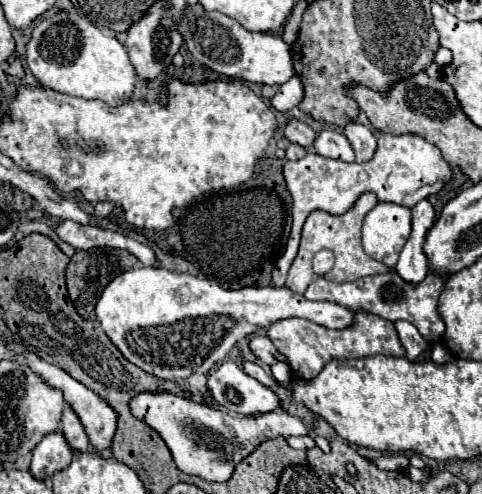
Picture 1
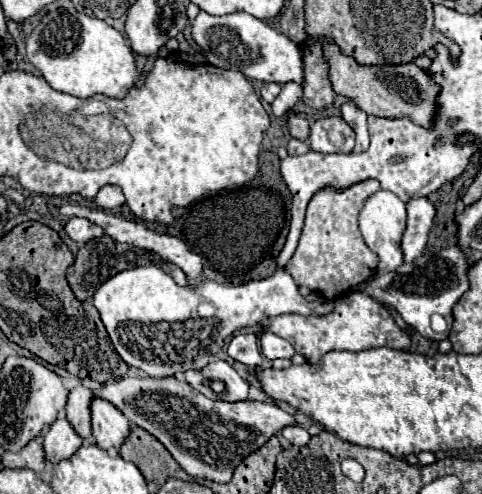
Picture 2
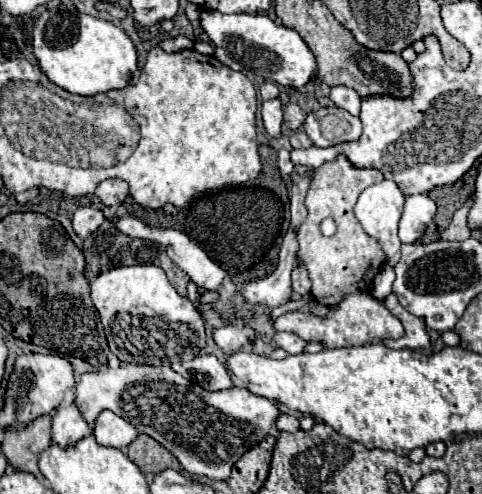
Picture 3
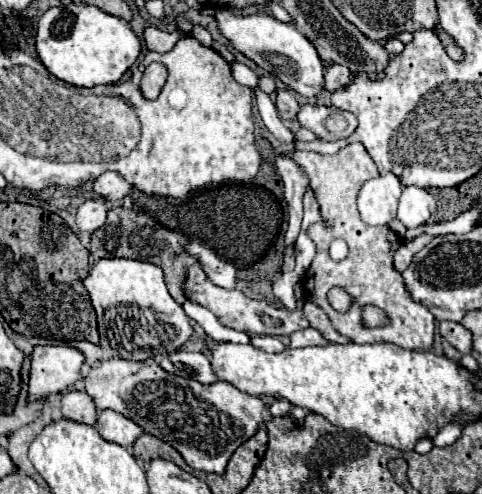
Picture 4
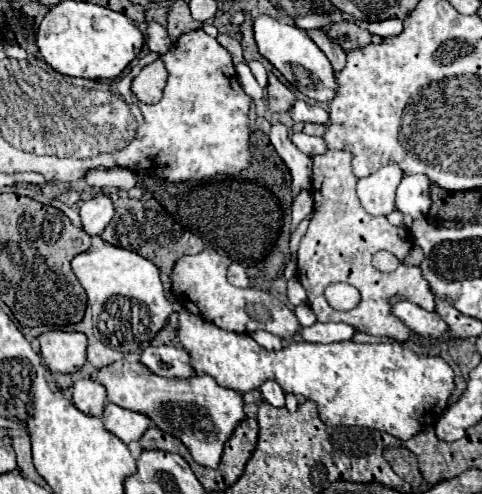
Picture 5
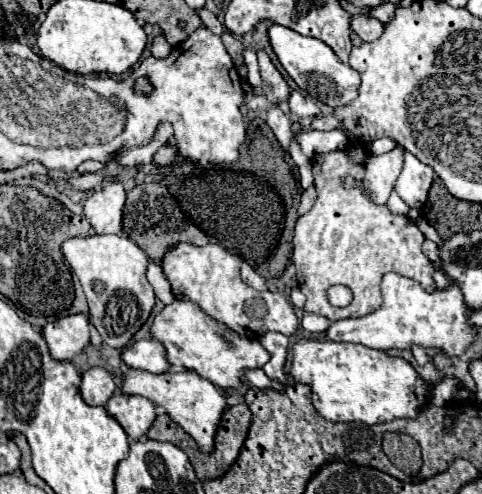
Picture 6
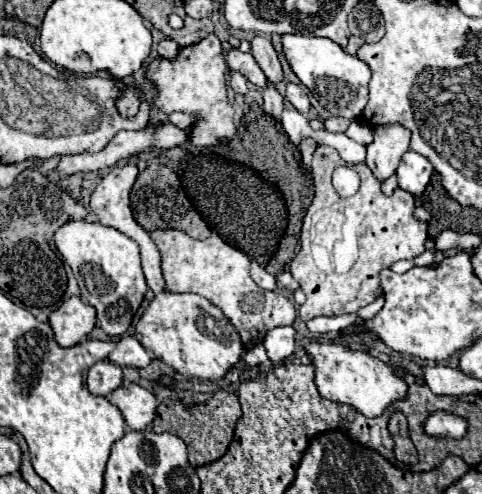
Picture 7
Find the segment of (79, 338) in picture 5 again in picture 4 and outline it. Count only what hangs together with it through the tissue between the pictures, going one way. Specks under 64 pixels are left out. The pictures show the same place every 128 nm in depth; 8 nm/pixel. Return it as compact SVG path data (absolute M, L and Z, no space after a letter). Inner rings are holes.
M36 346L30 354L28 400L50 398L66 392L78 378L84 356L76 348Z

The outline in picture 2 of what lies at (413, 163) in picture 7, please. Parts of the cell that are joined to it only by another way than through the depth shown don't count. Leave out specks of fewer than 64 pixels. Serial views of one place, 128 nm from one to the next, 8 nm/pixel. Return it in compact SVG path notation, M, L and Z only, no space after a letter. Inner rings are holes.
M414 198L406 204L406 208L408 208L408 226L402 238L402 254L404 264L410 264L424 254L436 210L428 202L428 198Z

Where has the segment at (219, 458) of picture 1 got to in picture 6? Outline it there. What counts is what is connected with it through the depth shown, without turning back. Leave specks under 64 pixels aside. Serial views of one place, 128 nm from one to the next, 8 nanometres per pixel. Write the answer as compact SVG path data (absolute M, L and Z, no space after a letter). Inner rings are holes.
M128 368L128 370L124 370L124 374L120 378L120 390L126 396L144 396L154 406L164 408L164 412L170 416L170 420L174 424L178 424L180 428L184 428L184 432L196 440L200 452L210 454L214 450L214 434L218 428L218 422L222 420L224 410L228 408L228 402L226 402L224 390L216 388L206 378L198 376L192 370L150 374L150 372L140 372L140 370Z

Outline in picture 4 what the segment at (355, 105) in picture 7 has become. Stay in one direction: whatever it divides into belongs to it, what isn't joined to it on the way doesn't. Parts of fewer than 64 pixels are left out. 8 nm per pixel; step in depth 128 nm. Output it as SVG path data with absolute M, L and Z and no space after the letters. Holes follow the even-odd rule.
M230 10L214 12L220 34L230 42L230 46L258 64L264 72L280 78L288 88L302 96L316 96L324 86L324 66L318 58L316 48L302 36L292 24L278 22L270 14L234 14Z

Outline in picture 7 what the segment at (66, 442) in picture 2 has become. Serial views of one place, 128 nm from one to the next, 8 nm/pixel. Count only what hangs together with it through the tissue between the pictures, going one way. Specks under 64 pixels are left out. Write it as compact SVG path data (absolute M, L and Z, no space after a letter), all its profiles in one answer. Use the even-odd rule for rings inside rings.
M100 360L88 370L88 390L94 396L108 396L112 390L116 390L122 384L122 370L120 366Z

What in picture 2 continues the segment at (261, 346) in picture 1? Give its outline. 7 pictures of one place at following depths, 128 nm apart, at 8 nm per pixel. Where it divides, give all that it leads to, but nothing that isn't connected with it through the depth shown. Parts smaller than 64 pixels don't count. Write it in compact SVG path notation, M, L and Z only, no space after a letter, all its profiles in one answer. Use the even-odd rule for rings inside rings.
M264 330L260 336L260 346L262 346L262 354L268 360L276 360L276 358L292 358L294 356L294 348L292 344L288 344L284 338L272 334L270 330Z

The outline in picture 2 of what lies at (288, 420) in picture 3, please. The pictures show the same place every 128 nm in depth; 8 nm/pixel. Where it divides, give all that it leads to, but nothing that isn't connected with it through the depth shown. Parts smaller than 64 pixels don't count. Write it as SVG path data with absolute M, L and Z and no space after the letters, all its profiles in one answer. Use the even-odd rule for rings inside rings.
M288 426L282 430L282 436L292 444L292 446L306 446L310 442L310 434L300 428L300 426Z

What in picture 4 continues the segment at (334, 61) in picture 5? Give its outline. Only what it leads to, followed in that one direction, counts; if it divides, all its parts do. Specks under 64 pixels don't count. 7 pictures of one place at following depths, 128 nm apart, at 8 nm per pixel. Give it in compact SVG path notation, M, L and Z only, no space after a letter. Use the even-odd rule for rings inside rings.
M334 64L334 66L328 66L324 70L324 88L328 92L338 92L338 90L346 88L348 84L350 84L348 68L344 68L340 64Z

